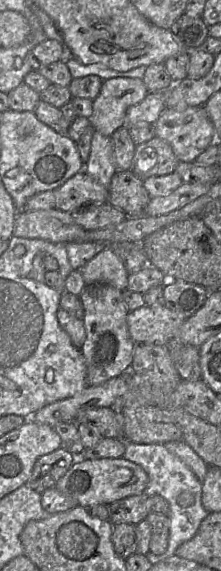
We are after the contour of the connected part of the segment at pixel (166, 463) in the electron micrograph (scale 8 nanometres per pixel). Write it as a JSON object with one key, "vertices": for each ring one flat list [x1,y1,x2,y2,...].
{"vertices":[[126,442,125,452,122,456,123,458,134,462,135,464,141,466,148,475,148,485,146,488,146,493,149,495,159,494,161,496,167,496,170,499,172,497,172,505,174,511,174,505,180,506,178,503,178,497,183,492,191,493,195,500,201,500,202,498,202,481,200,481,193,471,183,463,176,455,171,453,163,444,145,444,145,443,135,443]]}

